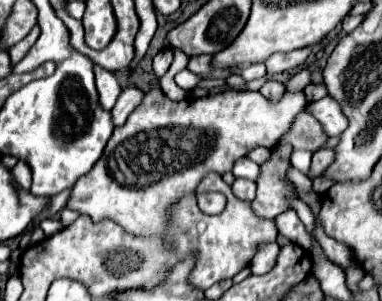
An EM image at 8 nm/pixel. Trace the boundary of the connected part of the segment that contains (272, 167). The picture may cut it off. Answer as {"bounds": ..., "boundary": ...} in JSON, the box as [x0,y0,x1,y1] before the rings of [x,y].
{"bounds":[252,146,294,218],"boundary":[[[274,146],[272,160],[262,164],[258,192],[252,200],[252,210],[260,218],[276,218],[280,212],[288,210],[288,198],[294,198],[294,194],[282,182],[286,178],[286,168],[288,164],[278,156],[278,146]]]}

